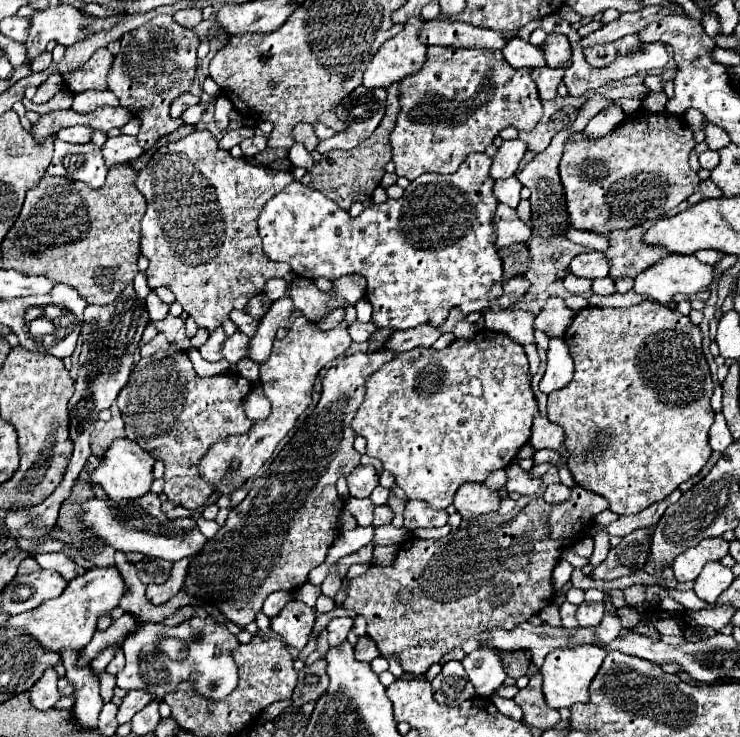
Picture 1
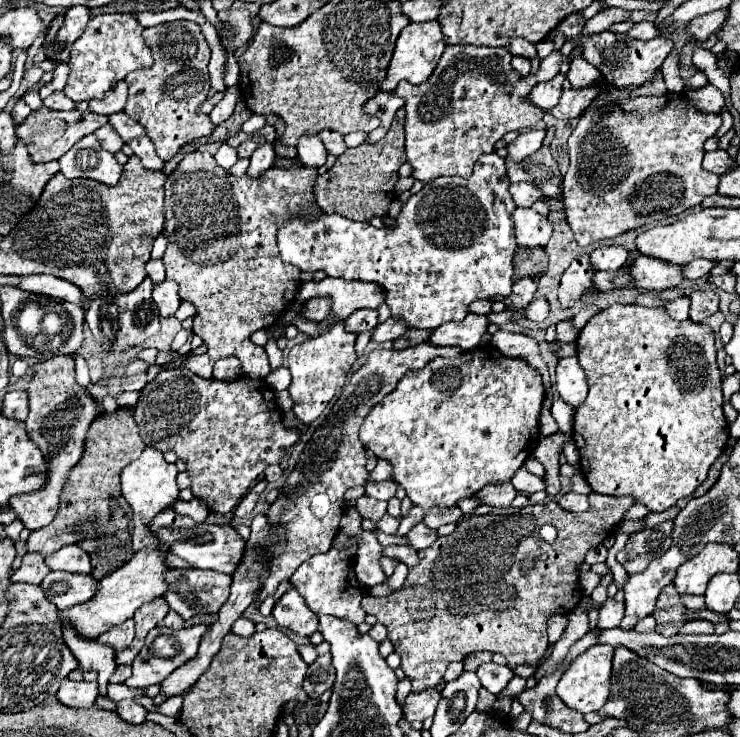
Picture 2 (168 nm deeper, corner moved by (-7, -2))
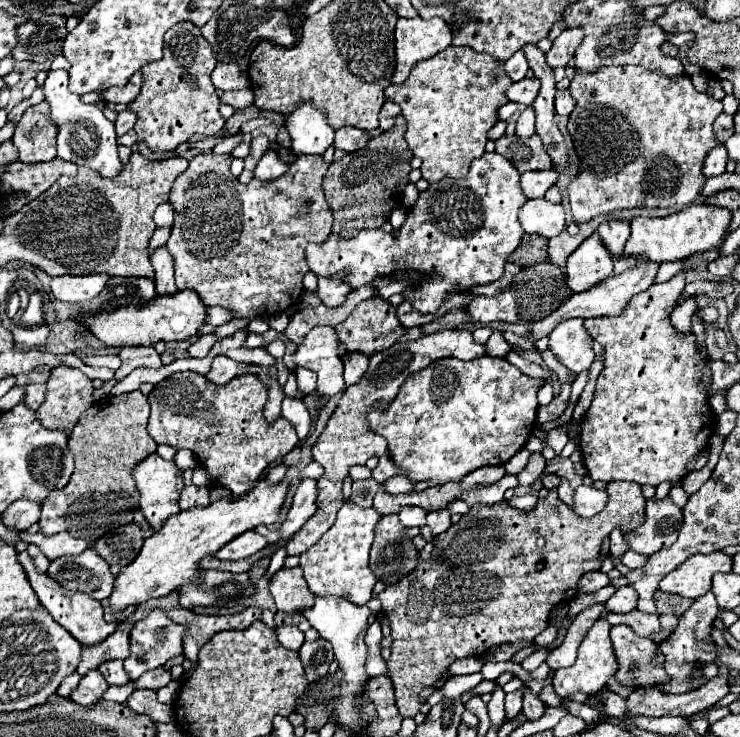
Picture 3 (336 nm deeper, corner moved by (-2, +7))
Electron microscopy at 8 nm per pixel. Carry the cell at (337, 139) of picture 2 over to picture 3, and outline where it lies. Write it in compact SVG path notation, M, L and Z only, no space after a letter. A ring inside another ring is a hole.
M342 127L342 129L336 129L334 133L334 147L342 151L356 151L356 149L362 149L368 143L368 139L370 137L362 129Z

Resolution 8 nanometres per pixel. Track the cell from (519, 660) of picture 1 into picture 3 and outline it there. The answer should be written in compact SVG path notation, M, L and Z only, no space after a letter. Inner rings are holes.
M612 481L608 483L606 493L610 493L610 499L604 511L590 519L578 517L572 507L560 501L558 493L548 493L546 499L538 499L532 511L514 509L504 501L494 505L476 503L456 525L450 525L448 531L432 539L434 551L428 561L420 561L414 571L378 593L382 613L392 629L392 655L386 665L392 673L396 707L402 717L414 717L420 711L420 691L428 685L436 685L454 659L478 657L492 645L532 641L548 627L550 611L578 593L576 587L580 577L600 569L596 557L602 539L614 527L622 527L626 533L644 521L646 499L638 483Z

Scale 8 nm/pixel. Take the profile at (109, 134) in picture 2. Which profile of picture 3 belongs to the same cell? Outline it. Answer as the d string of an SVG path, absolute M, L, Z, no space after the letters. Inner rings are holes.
M122 111L122 113L118 113L118 119L116 119L116 135L118 137L122 137L126 131L130 131L132 127L134 127L134 121L136 121L136 115L132 113L132 111Z

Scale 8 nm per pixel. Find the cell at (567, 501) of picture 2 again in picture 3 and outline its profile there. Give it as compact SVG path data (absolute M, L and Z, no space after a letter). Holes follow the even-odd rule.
M580 485L578 489L574 489L574 507L572 509L580 517L592 517L604 509L606 499L608 499L606 491Z

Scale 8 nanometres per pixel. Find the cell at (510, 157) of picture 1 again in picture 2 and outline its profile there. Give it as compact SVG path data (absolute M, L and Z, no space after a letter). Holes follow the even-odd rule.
M529 130L529 132L523 132L511 144L507 144L509 156L513 160L521 162L523 158L535 154L541 148L543 140L545 140L545 130Z

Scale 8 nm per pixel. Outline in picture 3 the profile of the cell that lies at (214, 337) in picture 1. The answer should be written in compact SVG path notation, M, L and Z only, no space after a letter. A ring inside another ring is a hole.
M218 355L214 361L212 361L212 367L210 371L206 373L206 377L212 381L212 383L218 383L218 385L224 385L228 383L230 379L242 375L242 373L254 373L254 375L260 375L260 379L264 381L264 385L268 387L270 385L270 377L268 377L268 369L266 367L254 367L254 365L246 365L246 363L238 363L238 361L232 361L228 357L222 357Z

